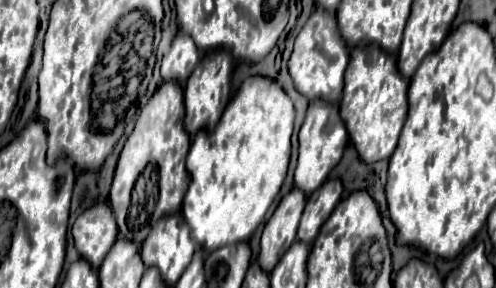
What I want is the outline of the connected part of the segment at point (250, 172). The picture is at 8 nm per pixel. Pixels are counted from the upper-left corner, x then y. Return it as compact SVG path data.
M248 77L236 97L228 103L222 119L214 131L200 131L186 157L186 169L190 173L190 185L182 203L182 215L190 225L190 237L206 251L214 251L224 245L248 241L256 227L264 221L266 211L276 199L290 163L290 137L294 129L294 103L282 91L282 87L266 77Z

